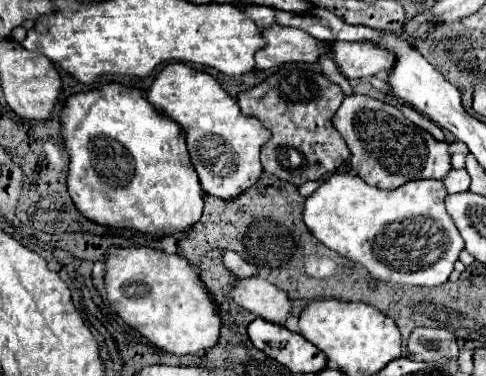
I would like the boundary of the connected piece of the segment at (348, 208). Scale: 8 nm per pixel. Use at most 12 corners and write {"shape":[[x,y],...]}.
{"shape":[[334,173],[304,223],[400,285],[444,283],[460,237],[438,179]]}

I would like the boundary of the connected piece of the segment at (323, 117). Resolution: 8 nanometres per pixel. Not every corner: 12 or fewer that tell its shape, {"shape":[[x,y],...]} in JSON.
{"shape":[[286,65],[240,93],[272,131],[266,173],[300,187],[350,159],[342,89]]}

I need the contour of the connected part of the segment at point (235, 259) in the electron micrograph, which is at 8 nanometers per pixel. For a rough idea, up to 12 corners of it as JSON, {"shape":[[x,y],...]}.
{"shape":[[238,253],[224,255],[226,269],[236,277],[258,275],[256,267],[246,263]]}

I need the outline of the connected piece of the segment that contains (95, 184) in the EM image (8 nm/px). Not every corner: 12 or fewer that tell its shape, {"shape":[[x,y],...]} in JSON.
{"shape":[[138,89],[68,97],[68,191],[92,223],[184,237],[186,135]]}

